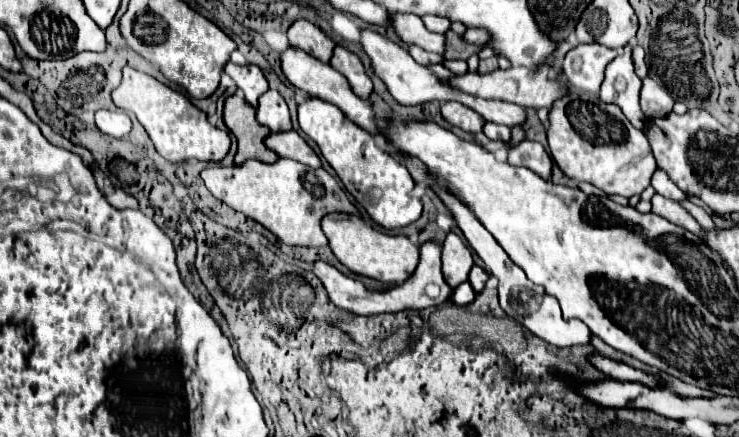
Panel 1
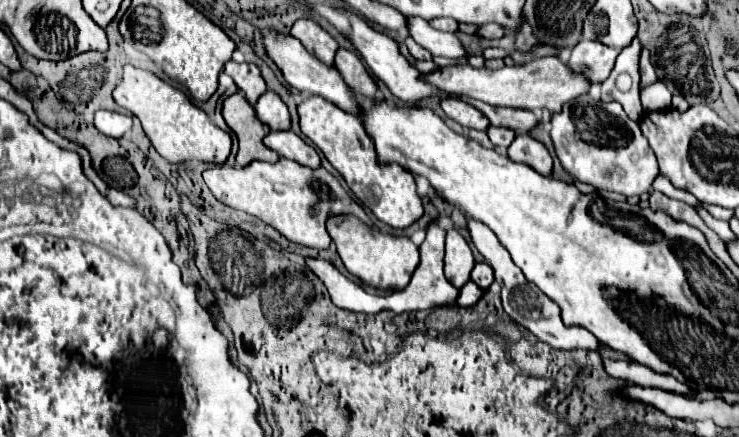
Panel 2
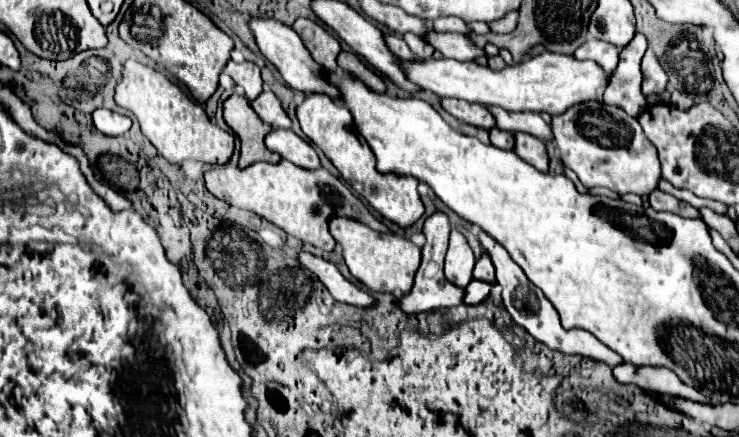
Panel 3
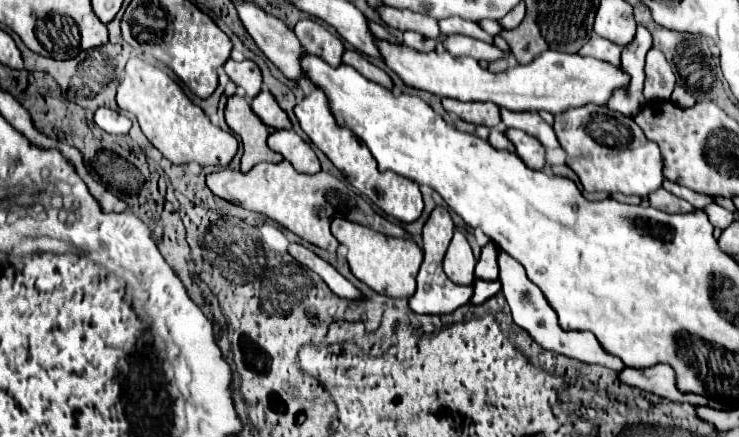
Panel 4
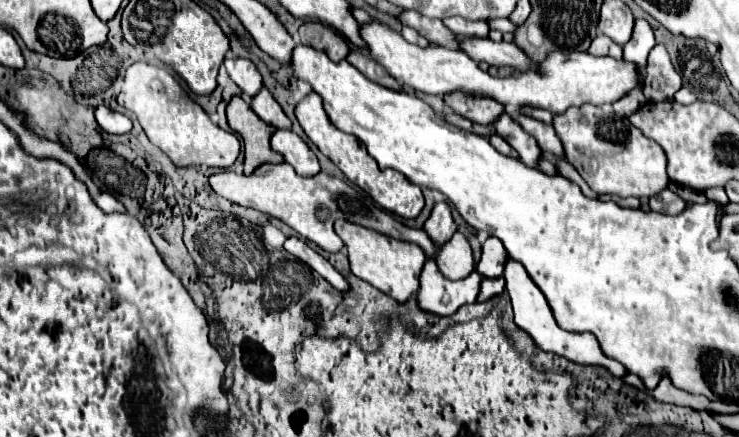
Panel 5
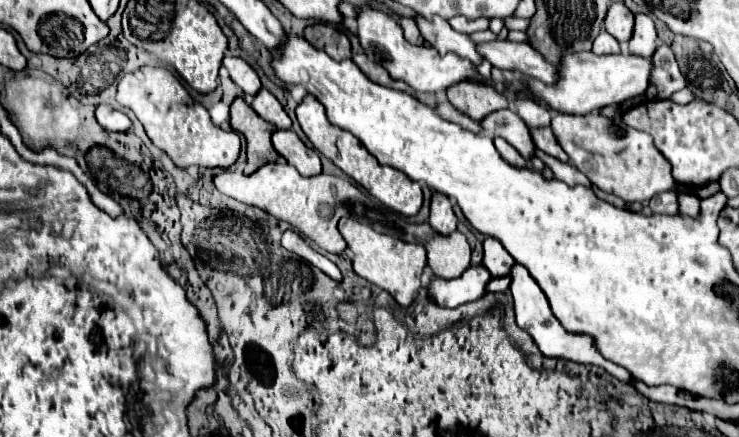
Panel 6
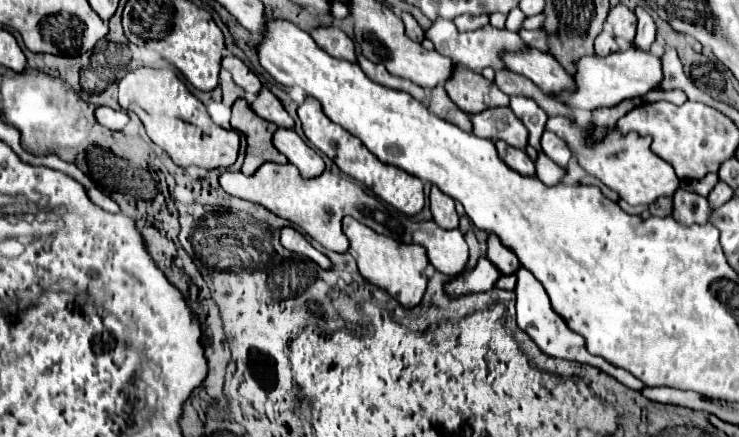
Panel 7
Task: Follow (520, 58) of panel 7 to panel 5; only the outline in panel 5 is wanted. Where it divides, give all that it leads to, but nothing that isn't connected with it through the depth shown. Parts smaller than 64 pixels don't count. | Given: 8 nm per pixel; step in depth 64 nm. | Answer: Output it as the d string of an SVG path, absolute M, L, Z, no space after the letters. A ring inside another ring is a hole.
M474 38L462 40L462 50L476 62L488 62L490 66L512 66L514 70L530 70L536 68L536 62L526 58L526 52L516 48L512 42L492 42L490 38Z

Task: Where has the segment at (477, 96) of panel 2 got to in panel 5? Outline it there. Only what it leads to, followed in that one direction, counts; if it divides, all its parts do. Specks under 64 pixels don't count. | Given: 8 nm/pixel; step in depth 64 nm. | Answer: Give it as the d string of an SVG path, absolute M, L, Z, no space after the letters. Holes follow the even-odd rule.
M372 20L370 24L362 24L362 40L366 40L370 58L382 64L390 76L398 82L426 92L426 94L450 94L454 90L480 94L494 98L498 102L514 104L514 106L534 106L550 110L552 114L566 112L568 108L580 108L582 104L614 104L626 92L634 88L642 88L642 72L638 72L636 64L628 64L626 60L614 60L610 56L592 56L588 52L552 52L546 62L538 64L536 70L516 72L508 78L494 78L488 72L482 72L478 64L464 52L456 52L440 46L420 48L402 38L400 32L390 26Z

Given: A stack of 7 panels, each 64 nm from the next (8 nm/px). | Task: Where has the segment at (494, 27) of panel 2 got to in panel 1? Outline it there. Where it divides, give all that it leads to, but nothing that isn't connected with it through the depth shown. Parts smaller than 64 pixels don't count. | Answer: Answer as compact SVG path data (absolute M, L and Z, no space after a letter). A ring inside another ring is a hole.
M468 28L464 38L472 44L486 44L490 40L490 36L486 36L486 30L484 28Z

